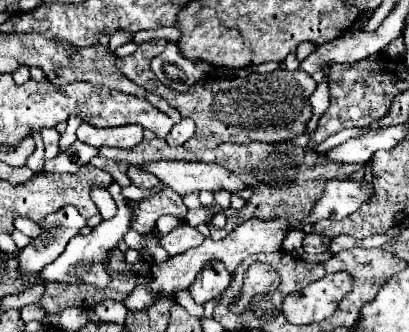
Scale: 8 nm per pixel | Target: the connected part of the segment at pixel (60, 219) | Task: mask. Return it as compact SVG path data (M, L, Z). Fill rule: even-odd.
M68 206L60 212L46 216L40 224L42 234L40 238L32 240L30 246L20 250L18 256L18 270L20 274L38 274L46 264L54 260L60 252L64 252L70 238L80 234L80 228L86 226L86 220L76 212L76 208Z

